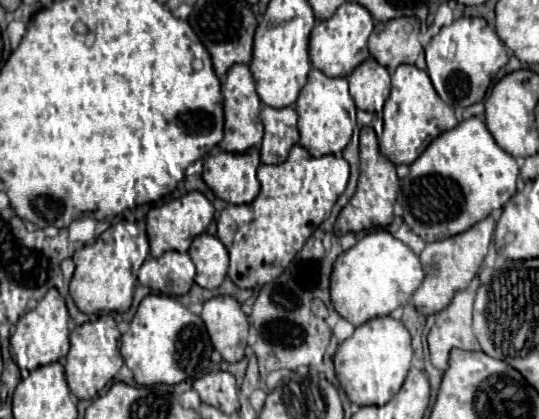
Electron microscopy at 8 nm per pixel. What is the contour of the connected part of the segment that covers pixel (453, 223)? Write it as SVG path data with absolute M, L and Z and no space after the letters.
M472 116L456 128L442 132L422 156L412 162L410 176L402 186L406 196L402 218L426 242L450 238L504 206L516 192L518 172L516 160L496 144L486 124Z

